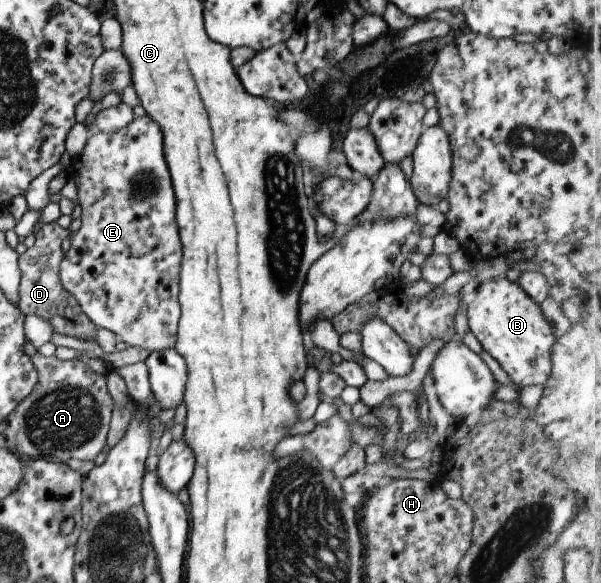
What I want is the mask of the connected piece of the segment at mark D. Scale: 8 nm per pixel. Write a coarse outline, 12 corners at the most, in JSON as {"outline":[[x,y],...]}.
{"outline":[[52,222],[18,260],[17,306],[54,333],[92,341],[97,327],[59,282],[62,240]]}

